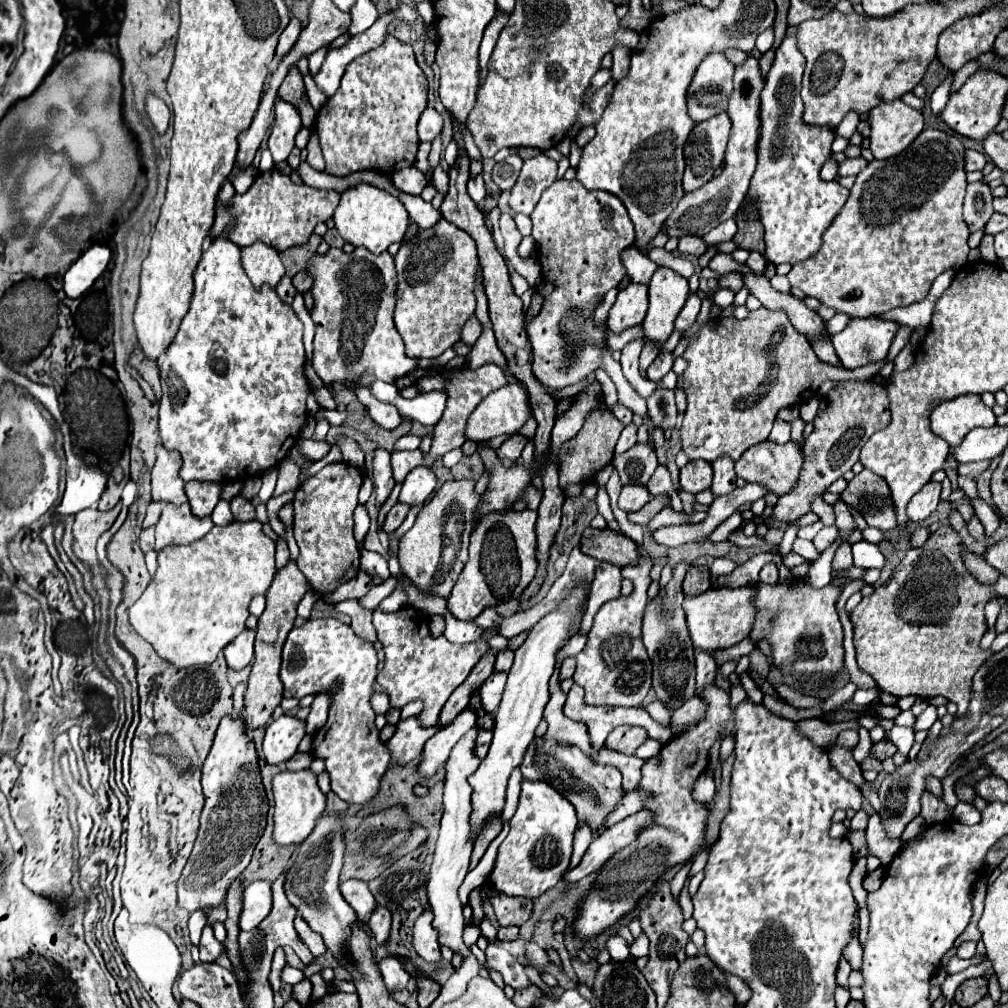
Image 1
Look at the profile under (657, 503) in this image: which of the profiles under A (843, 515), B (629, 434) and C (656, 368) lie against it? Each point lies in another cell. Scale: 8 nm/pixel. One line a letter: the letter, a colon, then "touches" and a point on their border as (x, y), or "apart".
A: apart
B: apart
C: apart

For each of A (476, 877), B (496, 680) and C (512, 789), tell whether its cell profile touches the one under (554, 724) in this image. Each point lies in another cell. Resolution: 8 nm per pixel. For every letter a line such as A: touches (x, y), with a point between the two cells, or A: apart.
A: apart
B: apart
C: apart

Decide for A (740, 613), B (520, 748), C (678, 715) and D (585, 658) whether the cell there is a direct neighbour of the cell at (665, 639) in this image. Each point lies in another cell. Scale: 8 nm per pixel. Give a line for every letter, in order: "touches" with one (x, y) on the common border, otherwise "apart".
A: touches (687, 625)
B: apart
C: touches (683, 703)
D: touches (644, 646)

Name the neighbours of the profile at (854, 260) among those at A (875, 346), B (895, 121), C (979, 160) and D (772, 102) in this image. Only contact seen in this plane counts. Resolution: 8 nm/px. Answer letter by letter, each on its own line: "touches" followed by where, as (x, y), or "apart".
A: touches (865, 317)
B: touches (902, 150)
C: touches (964, 162)
D: touches (824, 232)

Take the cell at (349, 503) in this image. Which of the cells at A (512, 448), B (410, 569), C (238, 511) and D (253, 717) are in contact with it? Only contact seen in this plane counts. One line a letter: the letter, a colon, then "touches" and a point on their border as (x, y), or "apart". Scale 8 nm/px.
A: apart
B: apart
C: apart
D: touches (303, 574)

